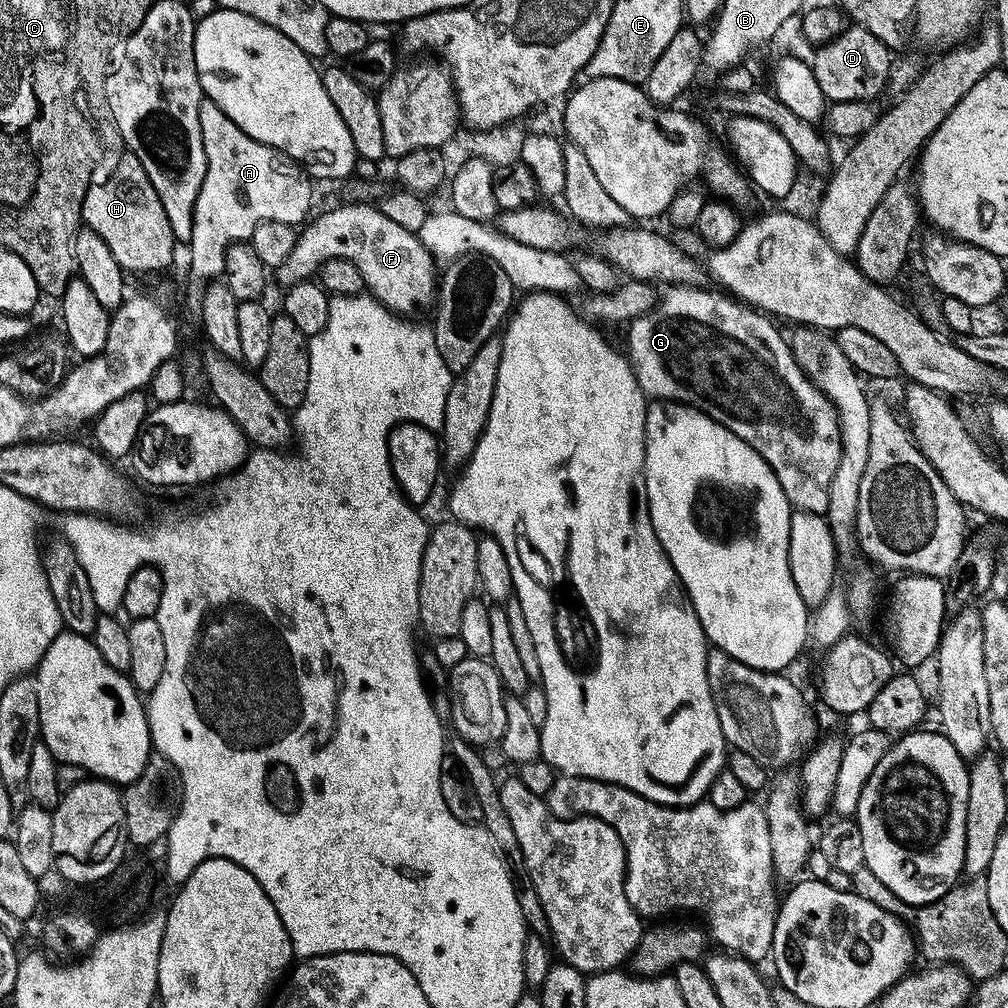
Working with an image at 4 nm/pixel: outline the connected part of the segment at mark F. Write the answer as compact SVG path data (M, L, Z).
M368 202L353 203L344 204L341 208L332 208L329 212L322 213L321 216L313 215L299 229L294 250L290 250L290 254L286 254L286 258L282 258L282 262L274 270L274 276L281 284L281 289L287 290L298 282L313 279L317 275L315 272L327 260L336 260L332 262L347 262L356 267L362 274L365 289L375 296L389 312L412 314L408 312L416 312L419 308L426 307L427 304L429 307L433 303L434 293L438 287L438 268L436 272L438 264L433 259L430 250L422 244L417 233L402 230L402 226L386 218L386 214L382 214L379 207Z

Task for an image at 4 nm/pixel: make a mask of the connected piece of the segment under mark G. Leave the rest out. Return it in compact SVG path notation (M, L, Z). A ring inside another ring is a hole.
M669 287L668 296L661 295L648 315L627 325L626 355L638 386L645 397L691 404L726 426L726 430L738 434L738 438L758 450L770 470L774 470L793 509L824 516L828 510L828 487L834 478L834 470L838 470L842 450L835 406L799 368L785 333L780 333L767 315L731 295L708 291L707 287Z

